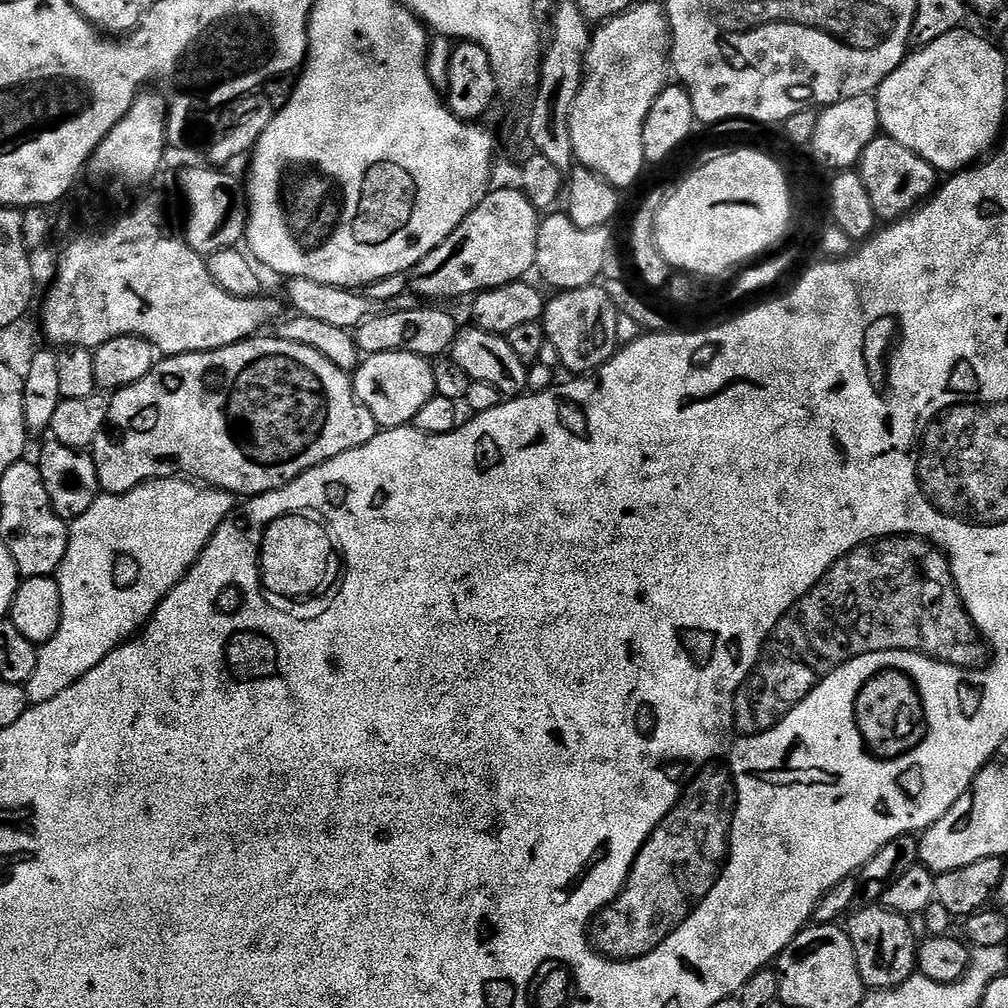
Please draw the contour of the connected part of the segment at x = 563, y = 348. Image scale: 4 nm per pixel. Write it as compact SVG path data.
M602 286L570 288L553 296L556 297L544 305L542 323L548 342L558 350L561 365L568 367L572 374L597 372L618 351L616 339L620 336L621 314Z

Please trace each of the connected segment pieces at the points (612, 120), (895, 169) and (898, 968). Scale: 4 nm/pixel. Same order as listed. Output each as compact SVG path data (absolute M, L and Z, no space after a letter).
M638 2L611 20L603 21L593 31L592 45L584 63L584 85L574 102L570 118L570 138L574 142L575 163L596 172L618 190L630 187L646 169L642 130L646 126L650 106L654 106L658 94L662 94L669 83L671 47L672 28L668 25L668 13L663 3Z
M883 134L876 136L870 146L866 146L864 157L859 162L858 171L870 202L874 202L877 217L884 222L895 222L901 216L908 215L917 206L923 205L938 187L938 173L914 150L906 150L902 142Z
M864 906L859 910L853 911L847 917L846 931L858 958L858 974L862 974L865 989L879 990L902 986L902 982L917 975L918 936L912 933L912 928L908 925L911 924L909 917L899 916L883 906Z

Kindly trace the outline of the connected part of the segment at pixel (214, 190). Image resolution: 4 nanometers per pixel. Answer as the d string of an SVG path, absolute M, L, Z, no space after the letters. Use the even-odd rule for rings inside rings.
M211 167L184 168L180 172L180 188L184 191L184 200L188 203L188 245L202 257L213 256L227 248L237 247L245 239L248 231L248 194L231 176L228 170L213 170Z

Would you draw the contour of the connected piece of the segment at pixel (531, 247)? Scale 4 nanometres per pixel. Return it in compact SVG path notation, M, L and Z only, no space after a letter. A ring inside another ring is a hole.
M519 187L498 188L489 191L486 199L458 225L454 234L450 234L450 238L446 238L446 242L438 245L433 252L426 254L426 258L422 258L422 262L412 269L410 288L415 295L428 302L444 302L440 300L452 300L455 296L471 297L477 292L524 280L527 272L535 269L541 213L525 198Z

